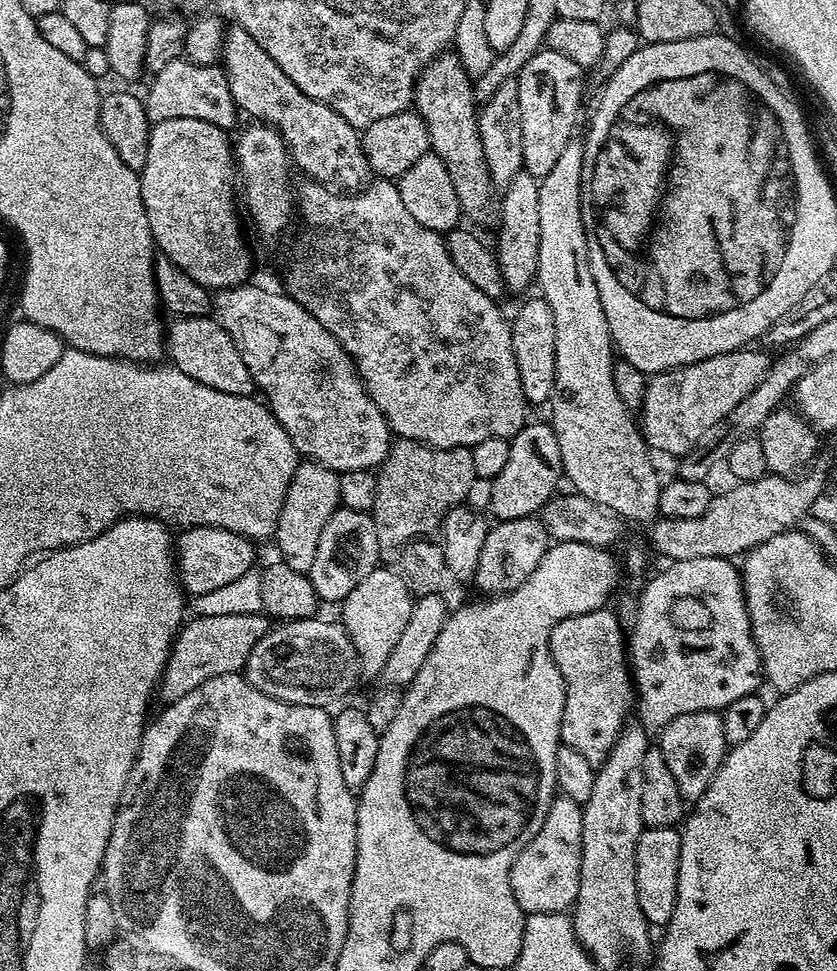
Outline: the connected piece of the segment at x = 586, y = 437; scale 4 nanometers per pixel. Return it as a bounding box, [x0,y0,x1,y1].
[536,138,662,525]

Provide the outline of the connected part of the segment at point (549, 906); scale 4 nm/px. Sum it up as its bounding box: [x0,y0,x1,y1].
[510,796,584,914]

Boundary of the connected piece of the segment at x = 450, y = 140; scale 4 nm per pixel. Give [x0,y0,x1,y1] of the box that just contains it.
[414,50,494,217]

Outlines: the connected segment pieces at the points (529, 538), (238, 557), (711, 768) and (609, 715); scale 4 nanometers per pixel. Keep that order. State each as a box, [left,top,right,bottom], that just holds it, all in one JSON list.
[[474,515,550,594],[174,527,257,597],[658,711,730,802],[550,606,634,766]]

